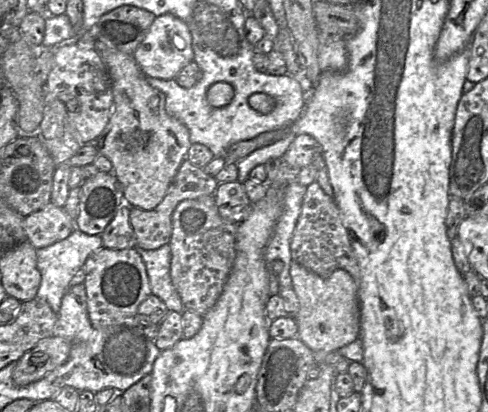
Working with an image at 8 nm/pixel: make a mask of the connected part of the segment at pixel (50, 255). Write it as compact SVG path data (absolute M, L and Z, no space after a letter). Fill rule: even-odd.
M75 228L66 239L37 249L37 267L41 273L41 284L38 289L37 298L45 300L51 309L58 313L62 298L70 288L71 279L82 269L87 258L101 248L103 248L103 243L100 235L88 235Z

